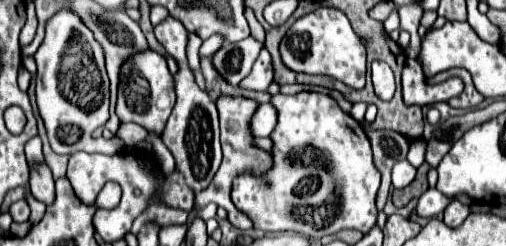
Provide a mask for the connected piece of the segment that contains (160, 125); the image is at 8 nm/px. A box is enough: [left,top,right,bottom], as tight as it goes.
[116,51,176,135]

